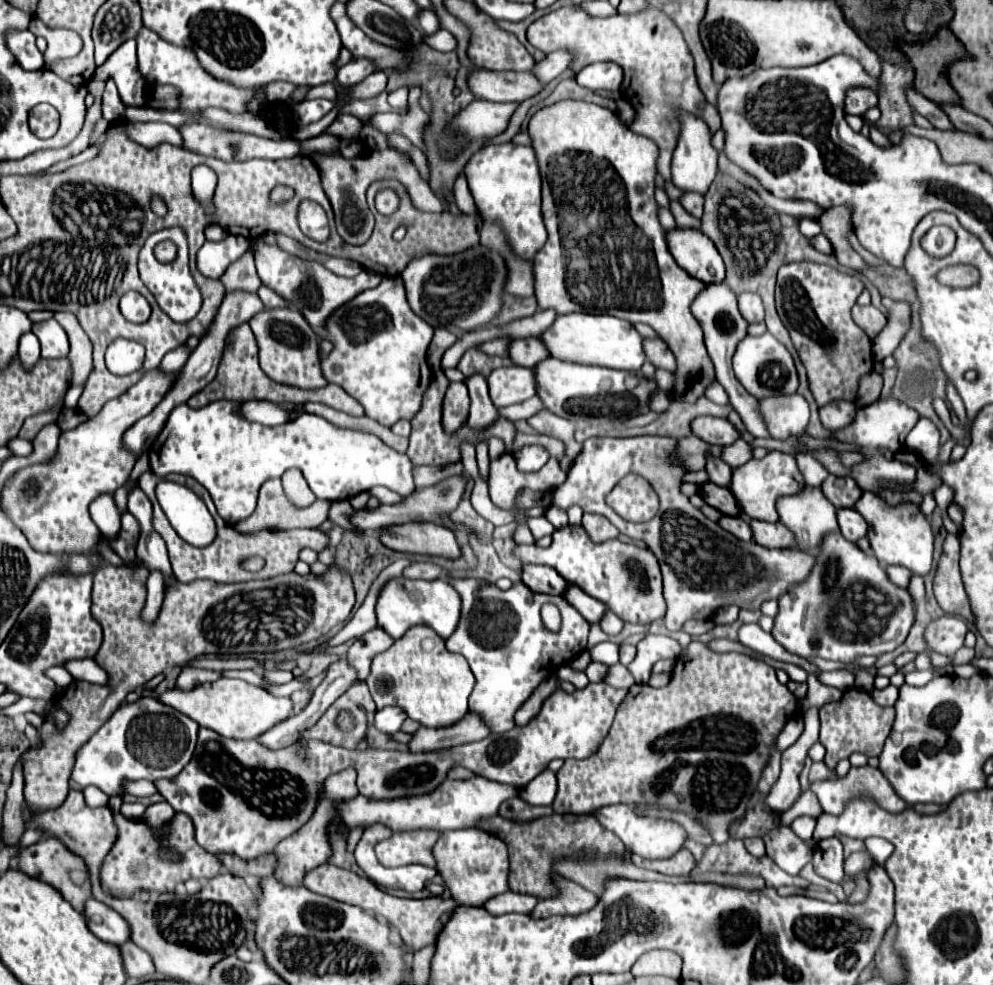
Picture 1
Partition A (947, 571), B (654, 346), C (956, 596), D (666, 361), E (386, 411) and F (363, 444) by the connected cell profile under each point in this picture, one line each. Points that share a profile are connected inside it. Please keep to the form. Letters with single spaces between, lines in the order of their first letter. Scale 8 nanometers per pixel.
A C
B D
E
F

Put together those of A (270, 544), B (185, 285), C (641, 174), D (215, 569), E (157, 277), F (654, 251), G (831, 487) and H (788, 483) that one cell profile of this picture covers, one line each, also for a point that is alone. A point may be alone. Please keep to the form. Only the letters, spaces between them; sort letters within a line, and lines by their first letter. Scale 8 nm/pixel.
A D
B E
C F
G
H

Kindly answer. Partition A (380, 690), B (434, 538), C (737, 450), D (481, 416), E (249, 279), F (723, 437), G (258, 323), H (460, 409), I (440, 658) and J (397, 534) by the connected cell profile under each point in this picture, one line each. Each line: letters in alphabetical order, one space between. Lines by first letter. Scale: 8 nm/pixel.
A I
B J
C
D
E
F
G
H

